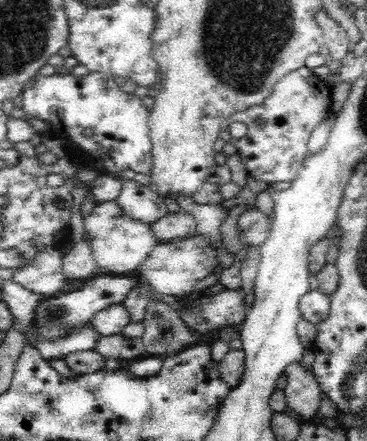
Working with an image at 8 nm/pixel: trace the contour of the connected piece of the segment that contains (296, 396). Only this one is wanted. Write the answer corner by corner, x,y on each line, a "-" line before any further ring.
301,361
285,367
284,375
288,381
284,392
289,412
304,421
317,420
321,388
315,376
303,367

